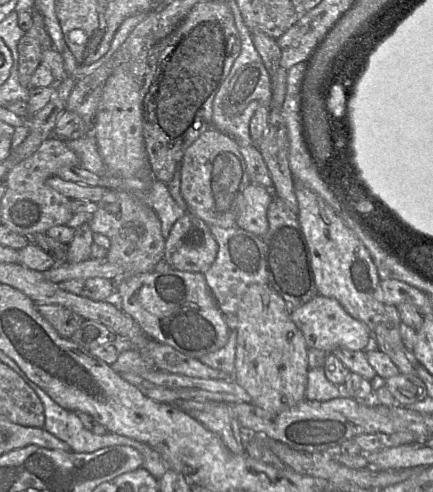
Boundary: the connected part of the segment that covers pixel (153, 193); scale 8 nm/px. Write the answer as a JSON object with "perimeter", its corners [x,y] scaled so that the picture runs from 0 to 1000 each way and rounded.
{"perimeter":[[[356,366],[330,396],[330,411],[351,423],[372,453],[372,472],[383,488],[402,453],[418,443],[425,429],[397,402],[386,374]]]}

